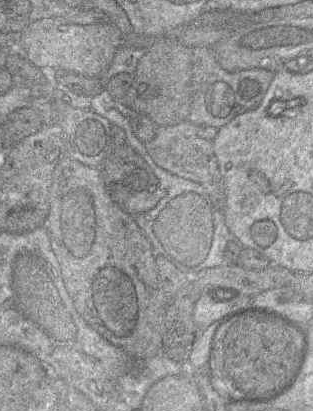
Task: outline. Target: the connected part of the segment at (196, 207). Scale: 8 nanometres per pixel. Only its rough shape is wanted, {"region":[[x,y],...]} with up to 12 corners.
{"region":[[116,104],[96,106],[124,131],[164,188],[132,215],[188,275],[222,265],[233,236],[200,184],[156,165]]}

